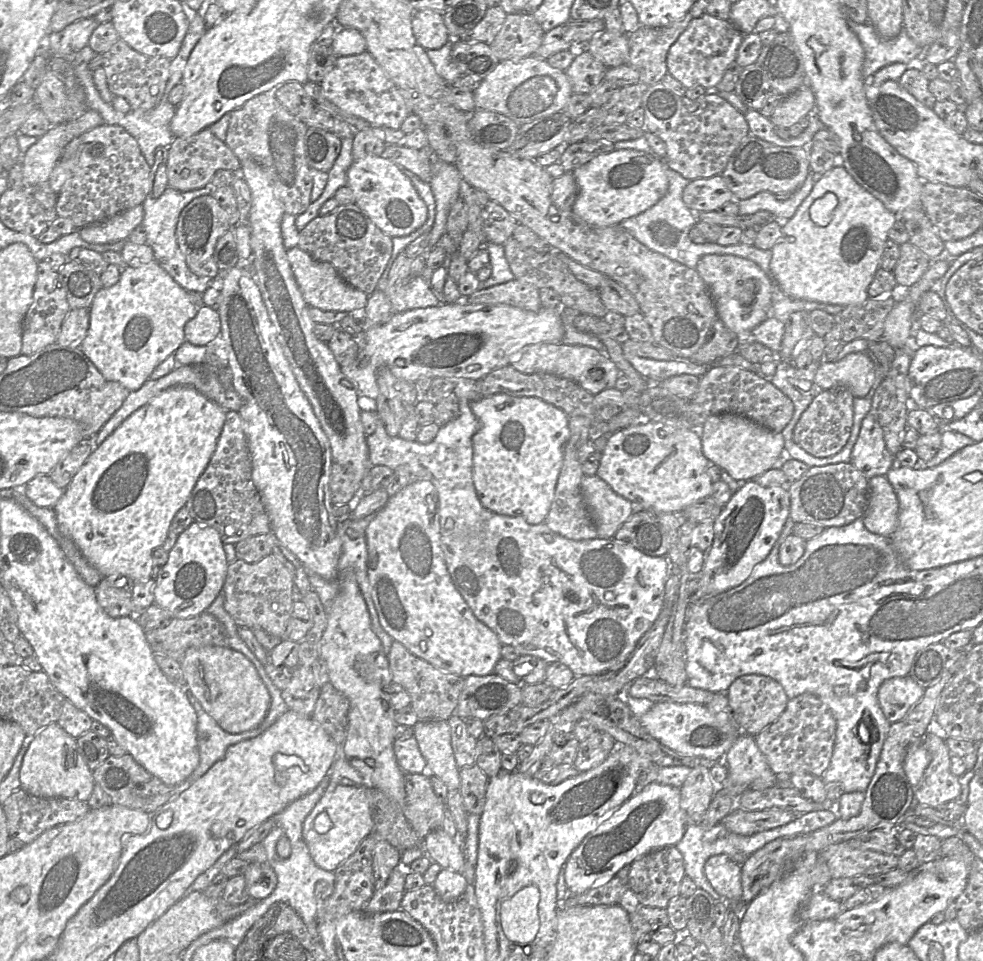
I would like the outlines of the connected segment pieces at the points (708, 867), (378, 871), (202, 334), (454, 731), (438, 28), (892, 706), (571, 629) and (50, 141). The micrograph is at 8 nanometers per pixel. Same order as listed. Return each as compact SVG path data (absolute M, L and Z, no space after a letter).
M725 854L710 857L704 865L704 873L712 887L722 898L740 901L743 893L741 865Z
M375 831L371 835L375 837L373 879L376 891L386 885L392 870L399 865L400 851L381 838Z
M203 305L199 307L196 316L189 320L184 326L185 340L195 346L206 346L214 341L221 333L221 320L219 312Z
M452 715L447 720L450 727L451 745L459 769L472 766L476 759L477 739L471 736L462 718Z
M431 9L414 12L412 30L416 41L425 50L439 49L450 39L443 13Z
M909 675L885 680L878 689L880 707L890 724L901 721L921 700L925 689Z
M477 395L459 398L459 416L441 426L435 438L425 444L419 443L416 440L407 441L399 436L393 437L388 435L381 419L378 419L375 431L366 437L370 465L384 465L392 470L398 466L404 466L411 473L409 484L424 479L434 485L439 501L441 547L452 583L469 605L476 618L494 631L502 644L512 646L519 655L535 656L547 663L560 662L569 667L575 676L599 675L607 671L618 670L634 651L640 638L649 630L661 613L667 578L666 557L646 555L631 544L616 540L613 537L580 541L570 540L552 532L545 523L532 525L522 518L498 515L485 509L476 497L473 484L472 437L479 430L479 421L472 412L471 403L479 398L481 397Z
M88 109L77 119L52 126L22 156L25 189L48 181L65 146L74 138L103 123L97 111Z

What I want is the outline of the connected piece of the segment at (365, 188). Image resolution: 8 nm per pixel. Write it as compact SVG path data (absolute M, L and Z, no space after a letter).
M367 156L354 160L347 171L346 186L353 191L355 204L390 237L409 235L427 219L427 206L411 180L397 164L382 156Z

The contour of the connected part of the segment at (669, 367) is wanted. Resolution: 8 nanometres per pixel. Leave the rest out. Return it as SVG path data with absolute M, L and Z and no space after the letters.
M625 353L624 357L634 369L646 378L650 383L660 383L664 379L681 374L702 376L712 365L695 364L692 362L662 361L643 358L631 353Z

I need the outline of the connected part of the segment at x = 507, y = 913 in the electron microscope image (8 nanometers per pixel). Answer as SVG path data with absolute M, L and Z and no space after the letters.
M530 885L501 903L500 921L510 941L529 945L534 940L540 926L539 898L539 889Z

